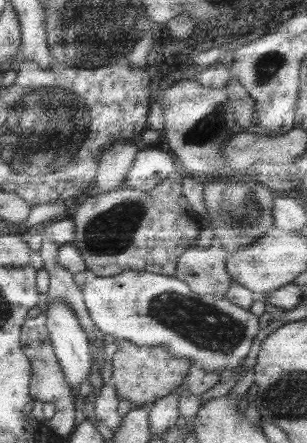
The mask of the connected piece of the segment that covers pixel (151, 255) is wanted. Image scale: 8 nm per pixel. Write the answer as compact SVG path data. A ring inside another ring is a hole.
M177 168L164 181L148 191L120 187L90 197L78 207L76 214L70 218L74 221L76 229L71 245L82 254L84 267L90 276L115 277L124 271L132 270L175 277L179 255L196 244L200 231L206 227L206 221L193 210L182 193L184 176L185 173Z

